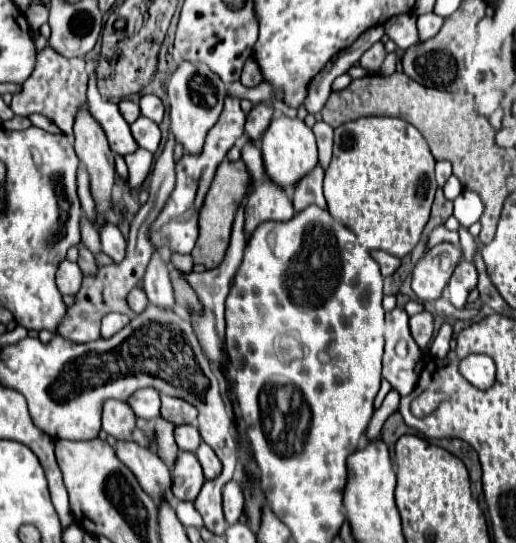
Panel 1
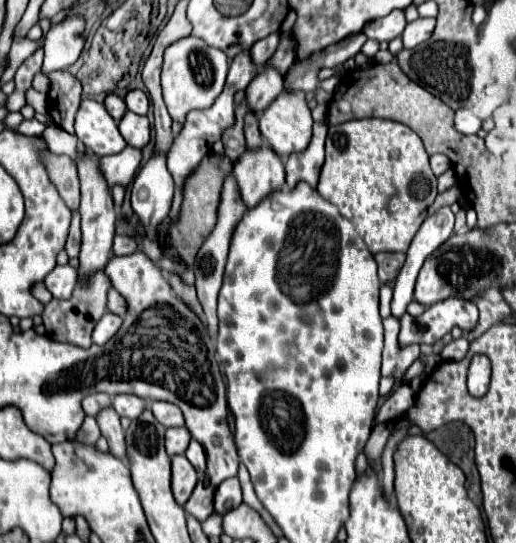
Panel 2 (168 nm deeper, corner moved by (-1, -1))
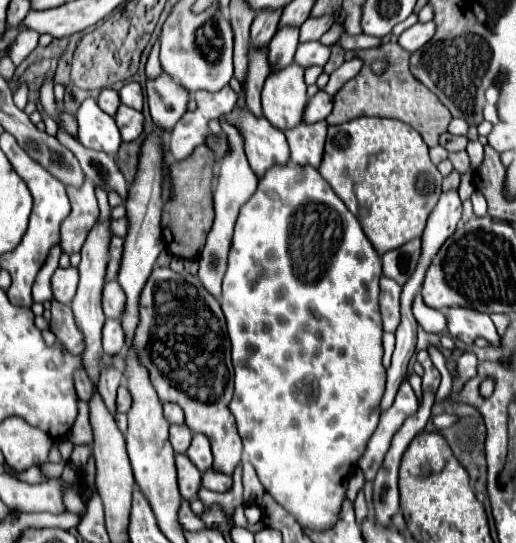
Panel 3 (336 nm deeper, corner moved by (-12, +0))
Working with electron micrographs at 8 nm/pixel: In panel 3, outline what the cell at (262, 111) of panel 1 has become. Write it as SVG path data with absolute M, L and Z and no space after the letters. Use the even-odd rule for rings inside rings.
M282 28L268 46L268 62L272 70L282 70L294 62L298 48L298 28Z

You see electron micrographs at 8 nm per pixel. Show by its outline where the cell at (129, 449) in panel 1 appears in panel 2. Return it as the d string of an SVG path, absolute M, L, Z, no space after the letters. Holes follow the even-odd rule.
M105 407L105 411L101 411L101 415L97 415L97 423L99 423L103 437L109 443L111 453L115 457L119 455L121 459L125 459L125 431L121 429L119 415L111 407Z

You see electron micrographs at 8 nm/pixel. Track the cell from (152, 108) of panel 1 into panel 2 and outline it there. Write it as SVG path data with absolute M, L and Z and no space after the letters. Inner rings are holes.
M133 89L125 95L125 105L127 105L127 111L133 111L137 115L147 115L149 111L149 99L139 89Z

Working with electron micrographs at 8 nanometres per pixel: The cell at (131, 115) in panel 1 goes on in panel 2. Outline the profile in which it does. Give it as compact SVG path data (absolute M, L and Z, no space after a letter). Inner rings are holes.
M107 95L105 97L105 109L109 111L109 115L115 119L115 121L119 121L123 115L125 115L125 111L127 111L127 107L125 107L125 103L123 103L123 99L121 97L117 97L117 95Z

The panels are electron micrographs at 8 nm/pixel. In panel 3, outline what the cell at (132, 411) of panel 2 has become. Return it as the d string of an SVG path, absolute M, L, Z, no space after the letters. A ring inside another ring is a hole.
M122 384L120 390L118 390L118 400L116 400L116 406L118 406L118 412L128 412L132 408L132 394L130 390Z

